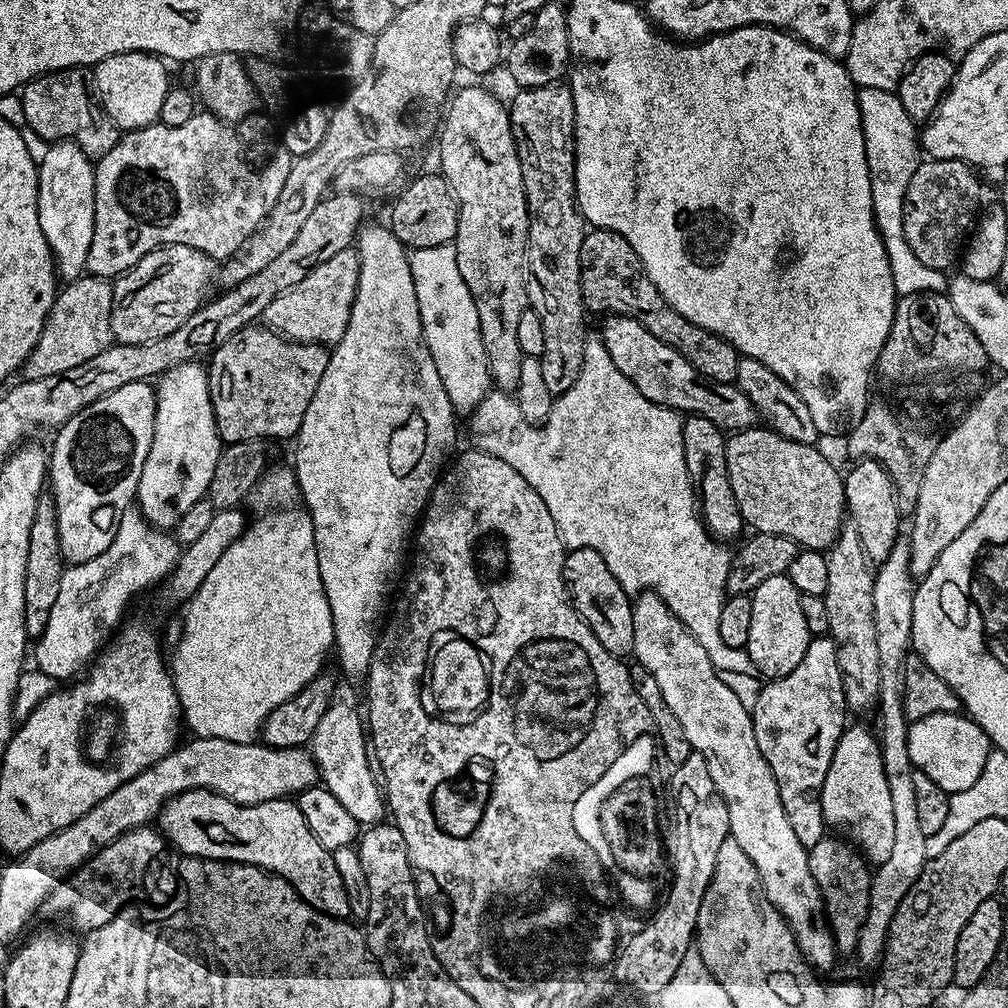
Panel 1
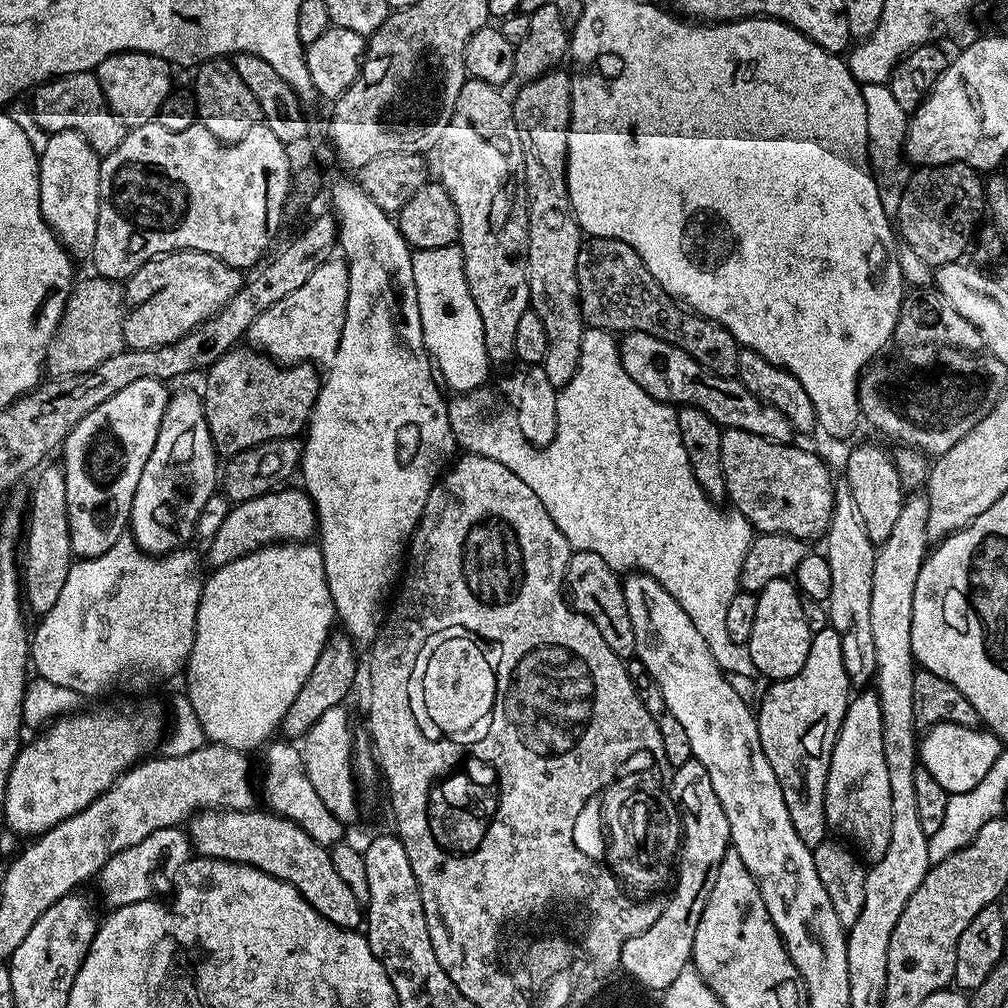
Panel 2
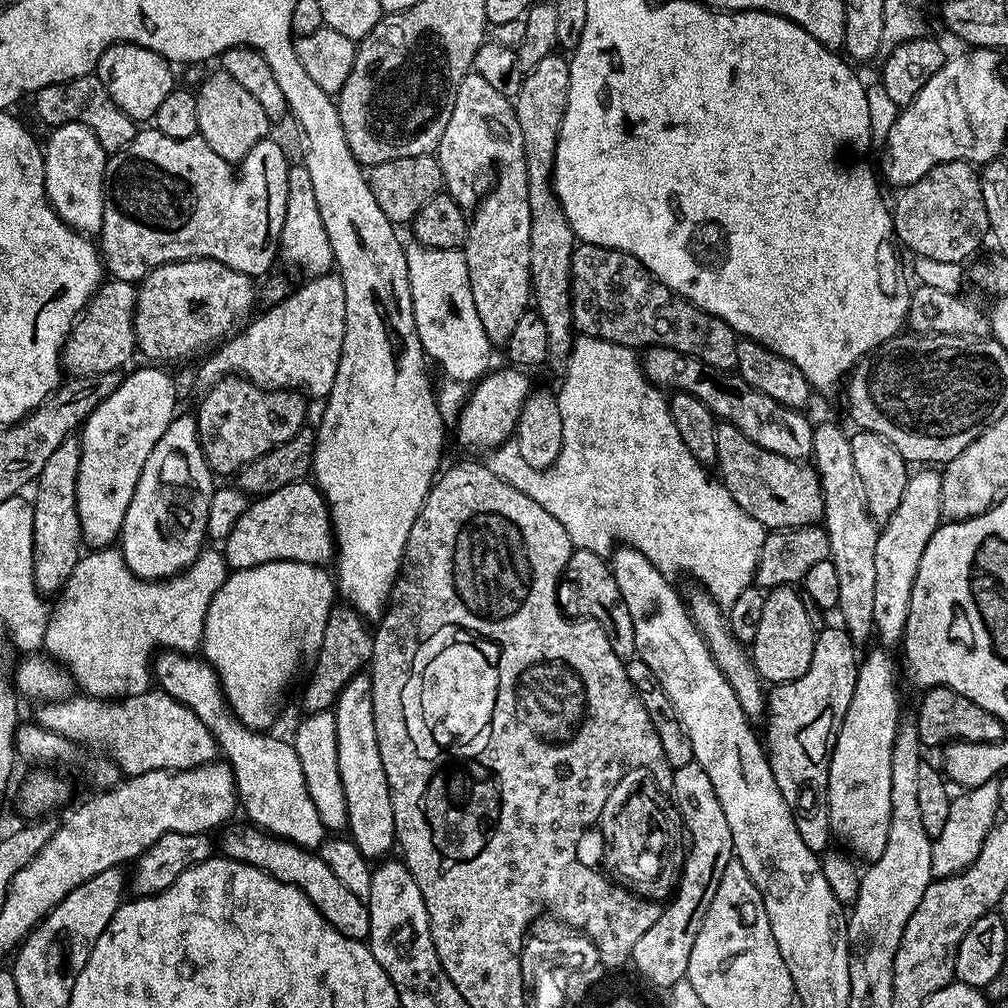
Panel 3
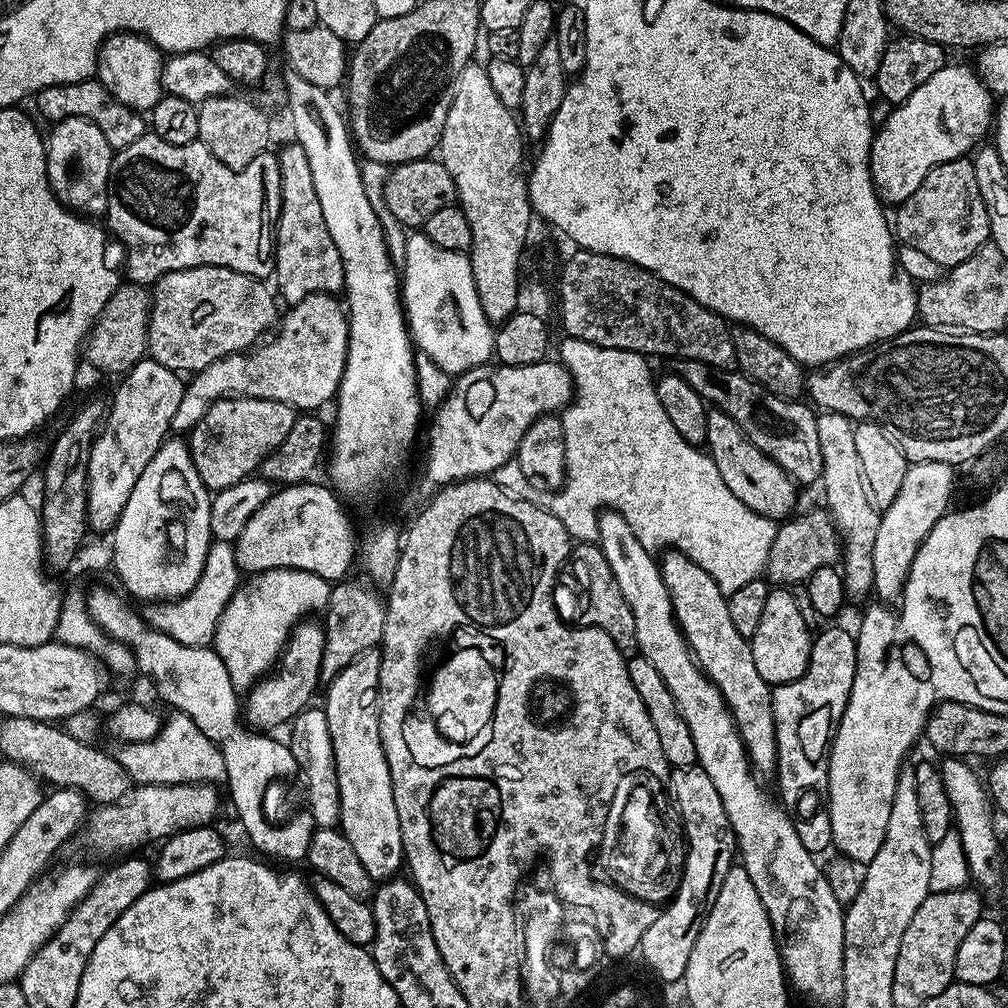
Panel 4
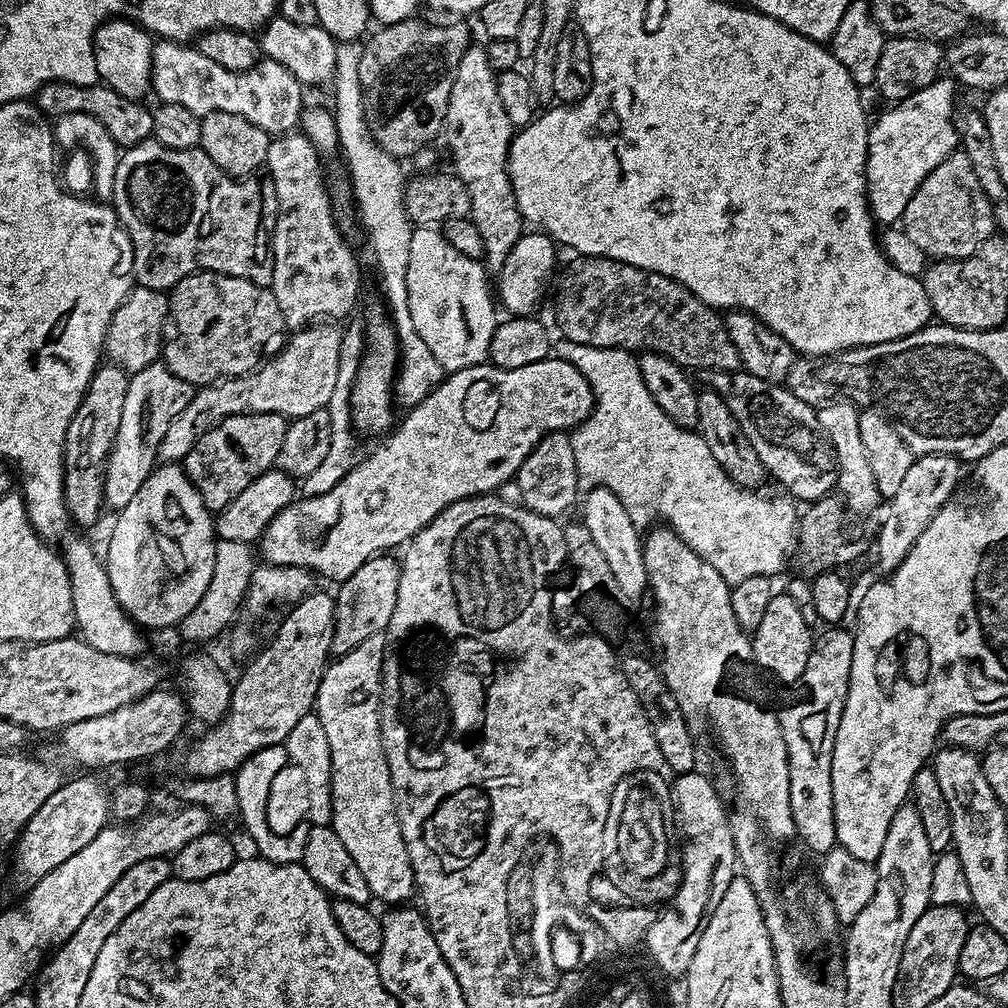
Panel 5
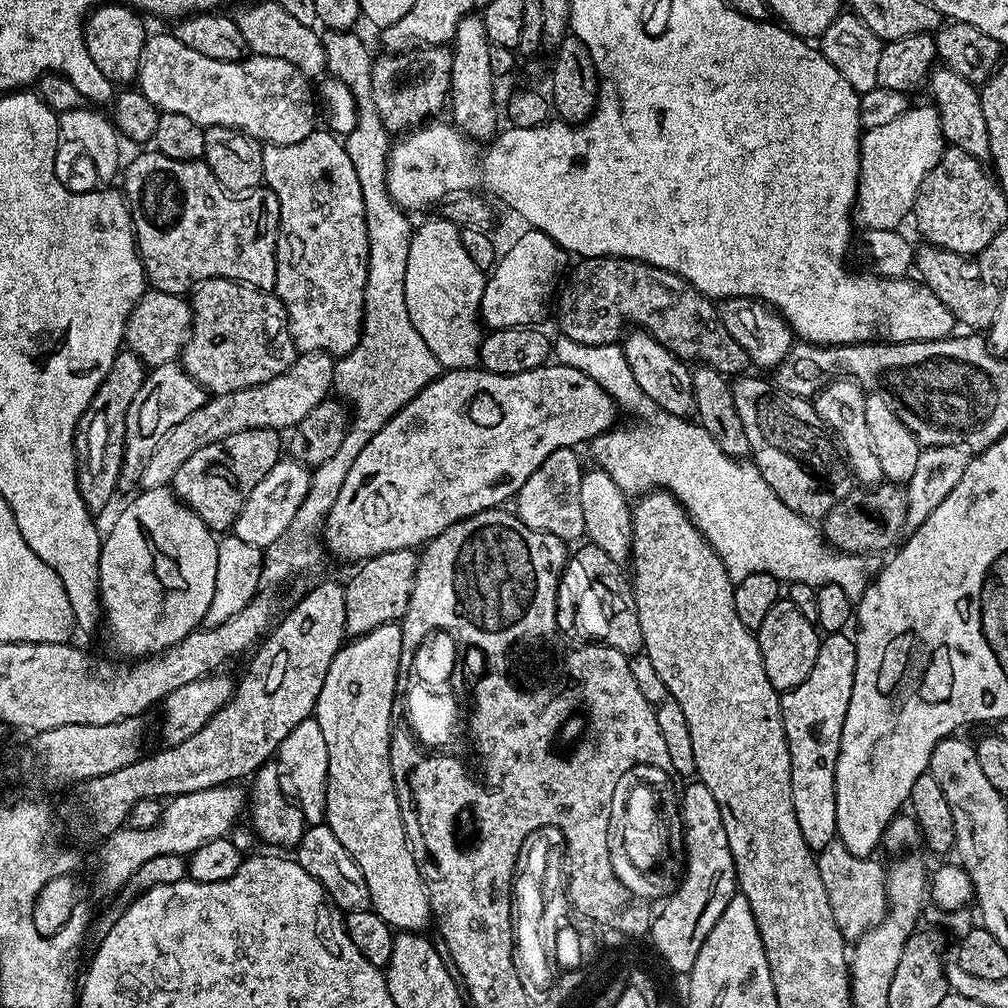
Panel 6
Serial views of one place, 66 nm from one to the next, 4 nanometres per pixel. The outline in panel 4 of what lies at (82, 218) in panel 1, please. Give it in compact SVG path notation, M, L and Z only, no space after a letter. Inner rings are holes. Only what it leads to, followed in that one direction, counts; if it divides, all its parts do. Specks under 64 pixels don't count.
M66 118L51 125L52 133L46 136L48 153L48 184L57 200L65 208L88 218L100 218L108 211L108 183L110 182L110 166L114 150L110 142L106 142L106 134L94 126L94 122L82 118Z

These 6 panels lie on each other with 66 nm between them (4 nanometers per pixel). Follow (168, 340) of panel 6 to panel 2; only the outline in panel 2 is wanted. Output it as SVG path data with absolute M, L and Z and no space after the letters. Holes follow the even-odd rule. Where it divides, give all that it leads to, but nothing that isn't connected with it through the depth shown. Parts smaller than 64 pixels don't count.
M95 274L89 275L89 280L84 280L75 285L70 294L70 298L66 302L66 310L60 319L58 330L54 334L54 338L48 347L48 356L44 359L44 367L47 375L52 378L59 378L61 376L73 376L74 374L82 374L86 370L94 370L94 366L102 366L102 362L106 362L106 358L114 358L114 354L118 354L125 347L124 342L124 284L118 280L108 280L104 276L97 276Z

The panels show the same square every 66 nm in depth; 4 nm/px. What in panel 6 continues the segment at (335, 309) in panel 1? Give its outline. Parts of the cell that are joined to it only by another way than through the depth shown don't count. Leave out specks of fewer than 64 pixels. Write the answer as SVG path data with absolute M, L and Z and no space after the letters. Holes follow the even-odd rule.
M300 352L295 362L282 374L270 378L270 382L262 382L258 386L250 386L246 390L238 390L230 394L212 396L190 418L178 422L170 430L166 430L166 438L158 442L158 450L150 454L150 462L146 462L146 470L142 470L139 487L163 488L171 485L174 474L178 474L182 462L192 457L202 446L210 446L210 442L218 442L218 438L226 438L226 434L238 434L238 430L254 430L255 428L274 428L277 430L295 429L318 406L318 402L329 399L332 392L333 357L327 352Z

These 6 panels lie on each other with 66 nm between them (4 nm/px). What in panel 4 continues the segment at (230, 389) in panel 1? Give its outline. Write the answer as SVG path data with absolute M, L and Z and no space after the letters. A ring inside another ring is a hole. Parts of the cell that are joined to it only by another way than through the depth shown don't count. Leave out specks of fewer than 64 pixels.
M225 396L216 400L206 410L206 414L192 427L186 443L192 453L192 461L198 470L198 478L207 486L209 493L215 494L234 486L238 482L249 479L259 469L260 463L268 457L290 434L298 412L286 402L270 402L249 396Z

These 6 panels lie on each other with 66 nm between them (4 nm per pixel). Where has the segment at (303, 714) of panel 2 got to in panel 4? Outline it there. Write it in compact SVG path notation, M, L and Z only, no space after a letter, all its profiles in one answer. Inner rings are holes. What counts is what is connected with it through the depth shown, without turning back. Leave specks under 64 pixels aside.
M345 578L332 584L328 607L325 608L322 613L324 649L322 650L320 678L321 681L324 682L331 682L338 674L342 674L342 670L346 670L346 666L350 666L350 662L354 662L363 652L373 651L373 649L379 645L382 634L384 633L384 627L386 626L385 597L381 595L381 593L379 596L379 594L375 592L377 589L373 587L371 583L365 582L363 579L360 579L361 581L352 579L353 578Z

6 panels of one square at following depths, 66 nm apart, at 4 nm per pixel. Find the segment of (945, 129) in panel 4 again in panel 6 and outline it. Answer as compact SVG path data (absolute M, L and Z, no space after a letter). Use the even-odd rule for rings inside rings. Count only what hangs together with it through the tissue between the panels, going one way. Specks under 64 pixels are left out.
M931 103L921 108L910 106L902 114L898 114L892 122L867 129L860 137L860 185L856 191L856 207L854 216L864 223L865 229L890 230L899 229L904 219L909 219L912 207L916 205L916 195L930 170L938 162L944 152L946 141L940 125L940 113Z

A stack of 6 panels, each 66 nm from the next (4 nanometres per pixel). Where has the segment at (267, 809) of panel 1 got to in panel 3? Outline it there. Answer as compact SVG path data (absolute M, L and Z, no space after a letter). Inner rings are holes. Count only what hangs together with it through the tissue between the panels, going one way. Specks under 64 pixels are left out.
M247 827L227 829L229 832L224 836L223 855L229 860L241 860L243 864L260 868L274 878L294 885L298 890L302 890L302 894L306 894L306 898L310 898L312 905L319 910L320 916L326 918L326 922L330 922L330 926L334 926L338 934L342 934L347 940L367 941L370 934L367 903L350 894L350 890L346 890L342 882L338 882L338 877L331 872L330 866L326 866L326 862L322 862L319 854L289 840L282 840L279 836L271 835L263 828Z

